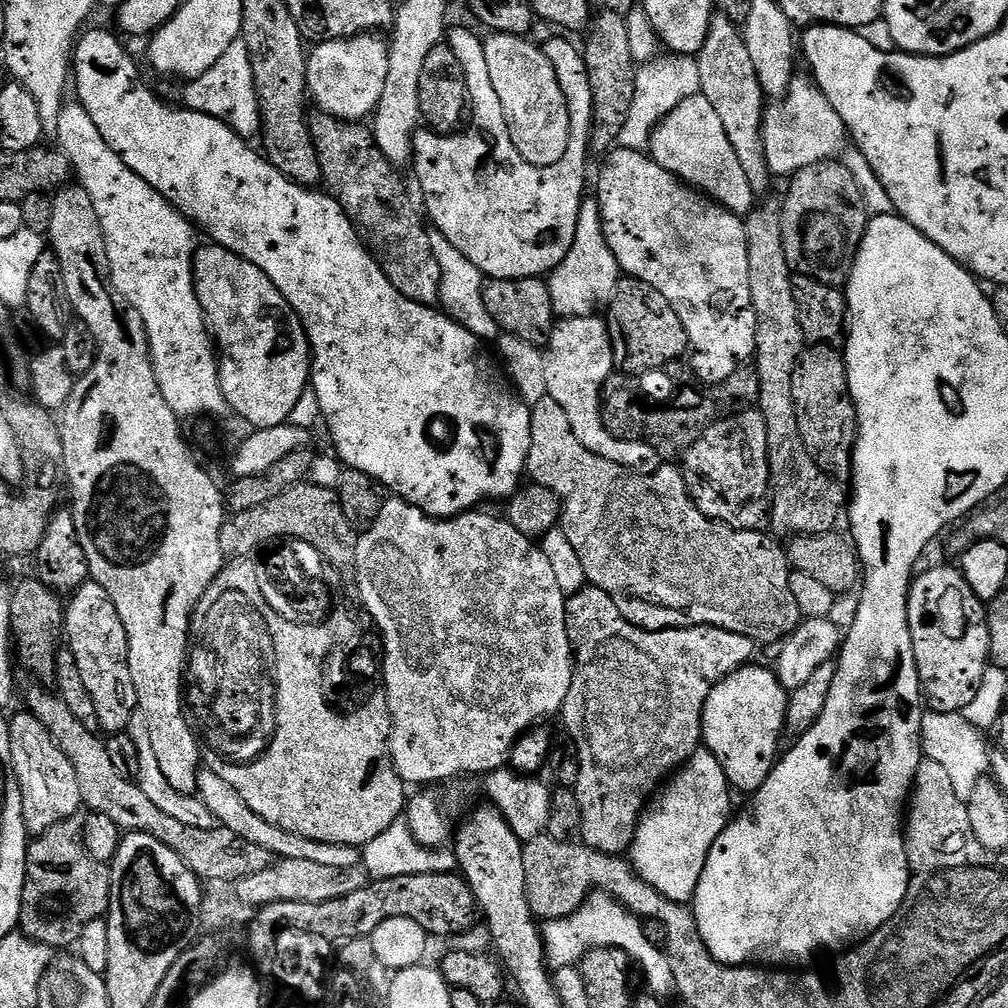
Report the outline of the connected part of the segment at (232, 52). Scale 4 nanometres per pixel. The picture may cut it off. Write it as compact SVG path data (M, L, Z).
M233 46L226 50L222 58L206 74L197 80L189 80L183 85L183 107L190 112L201 112L207 116L218 118L229 124L236 133L245 138L252 138L260 131L260 103L256 97L254 74L248 63L248 52L243 46Z

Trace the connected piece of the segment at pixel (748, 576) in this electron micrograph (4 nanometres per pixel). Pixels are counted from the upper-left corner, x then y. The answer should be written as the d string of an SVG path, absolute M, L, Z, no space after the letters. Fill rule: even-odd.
M546 395L537 404L531 405L532 425L530 426L530 454L528 455L527 475L531 483L540 484L544 488L549 488L551 492L556 493L560 499L560 523L559 527L563 528L566 538L570 538L570 546L574 546L574 551L582 562L582 570L586 570L588 575L588 584L594 588L601 588L604 592L610 592L617 597L633 596L636 600L645 600L648 604L657 604L660 608L672 612L669 616L664 616L658 622L660 628L721 628L730 630L734 634L742 634L746 638L756 641L757 645L764 644L775 645L777 642L783 642L800 627L802 617L798 608L798 601L794 598L793 591L790 590L790 578L793 569L788 563L787 551L776 540L771 540L765 533L760 530L749 530L746 528L730 528L726 524L712 520L693 502L692 497L688 494L688 487L684 481L683 471L676 468L675 463L661 463L660 469L654 474L642 474L633 472L630 468L618 466L618 462L610 462L606 458L598 458L578 438L574 438L574 430L570 426L570 418L566 418L566 410L554 402L554 398Z

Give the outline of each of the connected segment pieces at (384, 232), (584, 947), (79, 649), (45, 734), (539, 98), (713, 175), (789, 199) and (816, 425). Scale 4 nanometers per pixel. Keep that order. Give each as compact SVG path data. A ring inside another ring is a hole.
M323 114L313 115L310 127L327 191L336 197L344 213L352 219L364 247L380 264L386 278L390 278L393 286L406 294L406 298L419 304L439 305L442 273L431 252L429 225L421 209L412 205L408 188L396 173L399 172L397 165L390 163L386 154L378 150L371 127Z
M594 891L574 914L543 923L541 936L544 938L545 960L549 969L556 971L579 965L581 958L592 948L616 948L622 951L629 961L634 960L645 973L646 986L650 992L648 994L654 998L665 998L664 996L675 991L673 972L661 947L647 941L642 923L639 917L617 903L612 896Z
M91 582L82 585L77 592L71 593L67 601L64 626L67 647L72 650L78 670L82 673L82 682L94 701L100 732L127 733L137 715L138 705L134 678L130 678L126 626L122 626L122 618L118 618L118 610L110 594L106 594L102 586Z
M26 710L8 721L10 730L10 758L14 765L16 781L22 794L22 818L33 837L40 836L50 826L58 826L66 818L81 811L82 801L78 790L78 774L70 766L70 758L62 754L58 742L50 738L50 730Z
M501 32L485 35L483 41L490 82L494 82L498 102L502 102L502 114L506 114L510 138L518 154L539 168L562 162L570 142L570 110L547 51L541 45L539 48L531 44L531 39Z
M702 95L687 98L681 105L674 107L670 113L652 132L652 142L650 145L650 155L670 174L683 180L697 192L711 196L717 204L730 209L736 216L747 217L753 208L757 207L758 196L750 186L750 178L746 178L746 170L742 170L742 162L738 162L738 154L734 154L734 146L730 146L730 138L726 138L726 126L722 126L714 106Z
M833 158L806 166L791 177L790 183L780 209L786 262L795 275L809 276L833 286L847 285L870 219L854 174L850 174L839 159Z
M816 342L805 347L794 370L794 406L798 414L798 430L808 447L810 458L831 480L848 482L852 478L852 455L856 449L856 407L848 385L848 368L839 347L828 342Z

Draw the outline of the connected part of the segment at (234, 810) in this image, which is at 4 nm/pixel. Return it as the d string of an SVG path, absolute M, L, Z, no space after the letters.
M201 767L196 774L196 792L200 801L210 810L210 814L214 814L219 827L234 830L234 834L238 834L238 838L246 838L246 842L254 842L257 846L265 847L266 850L272 852L273 857L286 860L298 858L302 862L319 862L321 866L335 866L337 870L343 870L346 866L361 867L361 849L330 842L314 842L310 838L302 838L299 834L290 834L286 830L282 830L282 826L274 826L270 822L266 822L266 818L258 818L258 814L254 814L254 810L250 810L250 806L246 806L246 802L242 802L238 790L234 790L234 786L230 786L230 782L218 778L218 774L214 774L214 770Z

